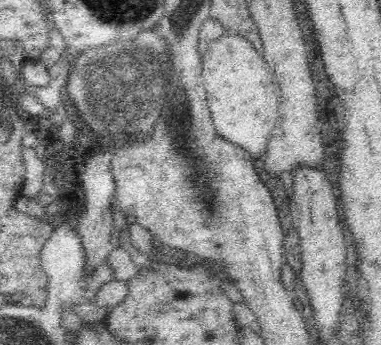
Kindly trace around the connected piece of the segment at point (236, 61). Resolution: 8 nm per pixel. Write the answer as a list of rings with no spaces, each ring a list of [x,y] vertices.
[[[226,32],[209,44],[208,50],[201,60],[203,85],[206,88],[206,94],[208,94],[208,106],[212,112],[212,122],[214,122],[216,133],[224,140],[228,140],[236,146],[242,146],[254,158],[265,155],[268,142],[272,137],[272,130],[275,130],[276,127],[279,98],[275,96],[273,78],[261,53],[252,47],[250,42],[244,39],[240,33]]]

